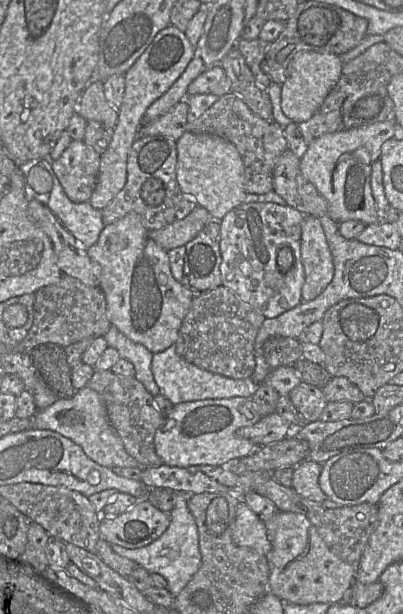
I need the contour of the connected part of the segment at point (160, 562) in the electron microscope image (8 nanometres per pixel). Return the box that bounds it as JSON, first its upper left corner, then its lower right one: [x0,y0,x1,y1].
[111,491,201,598]

